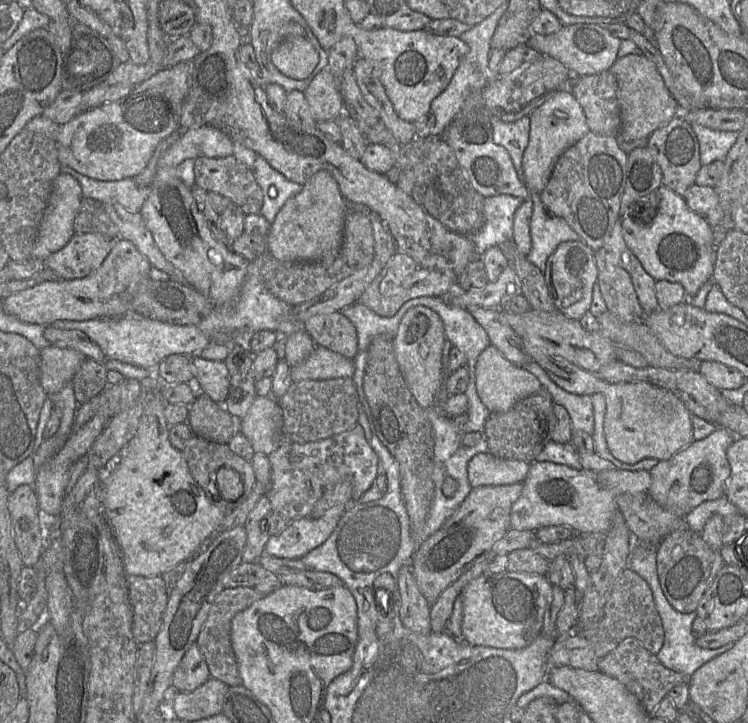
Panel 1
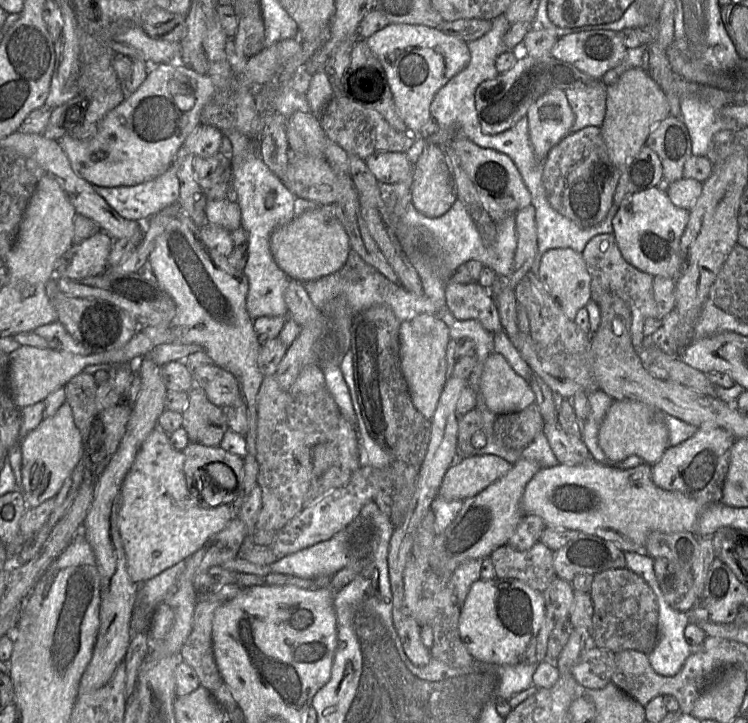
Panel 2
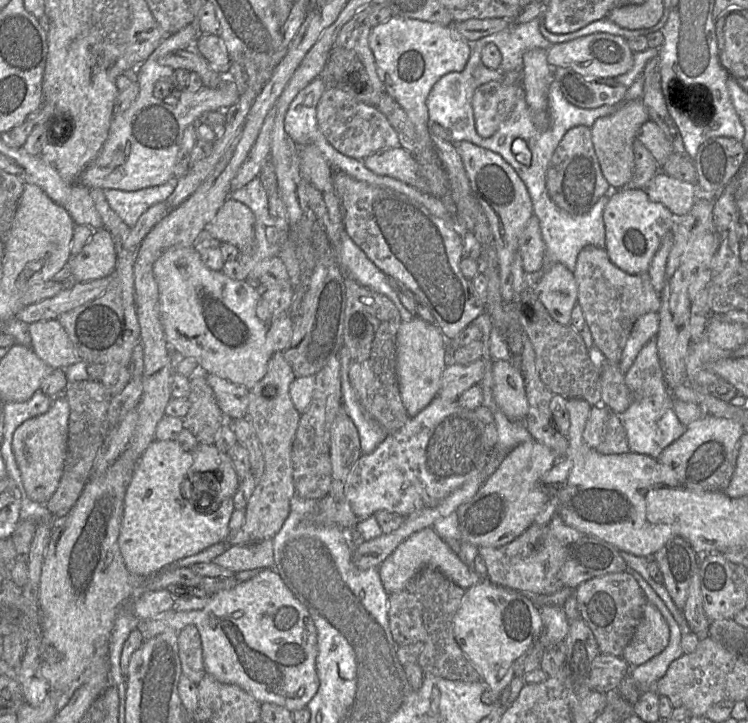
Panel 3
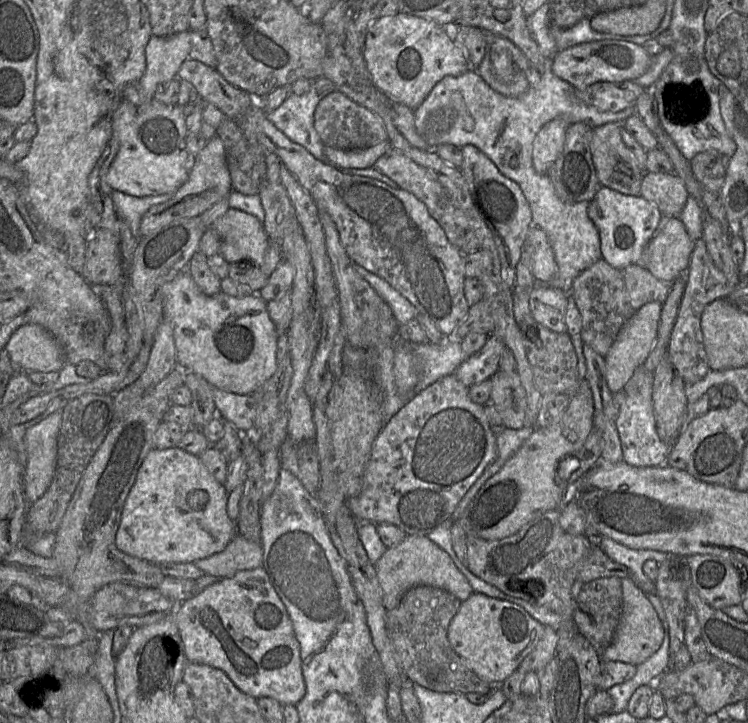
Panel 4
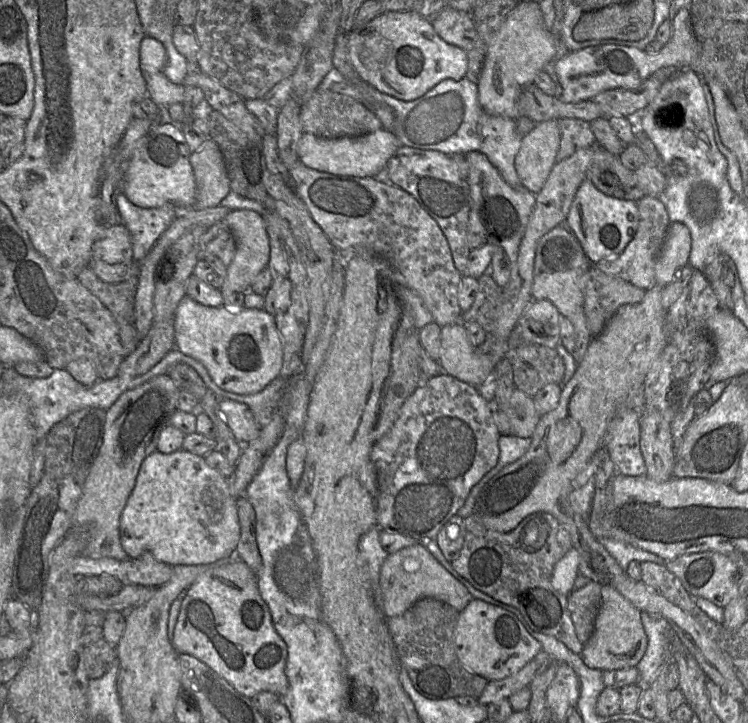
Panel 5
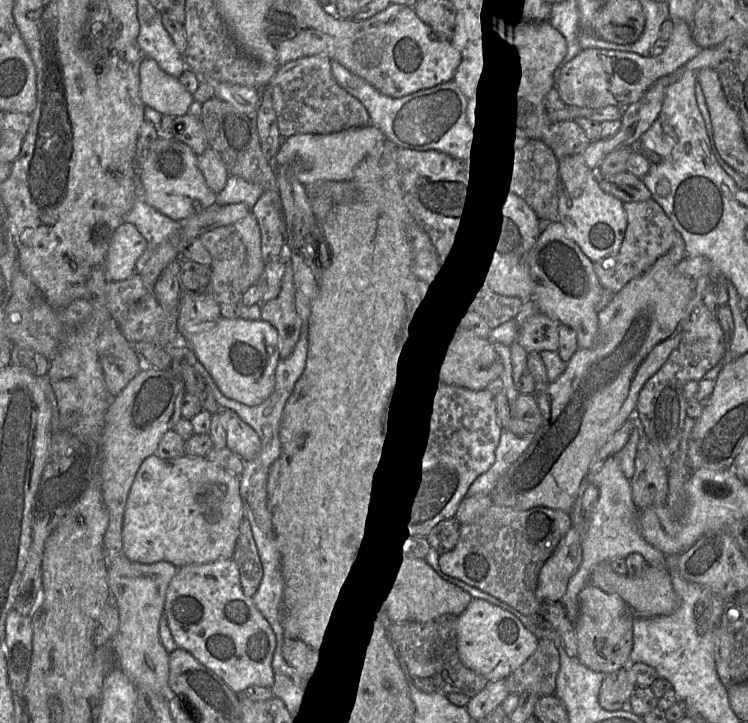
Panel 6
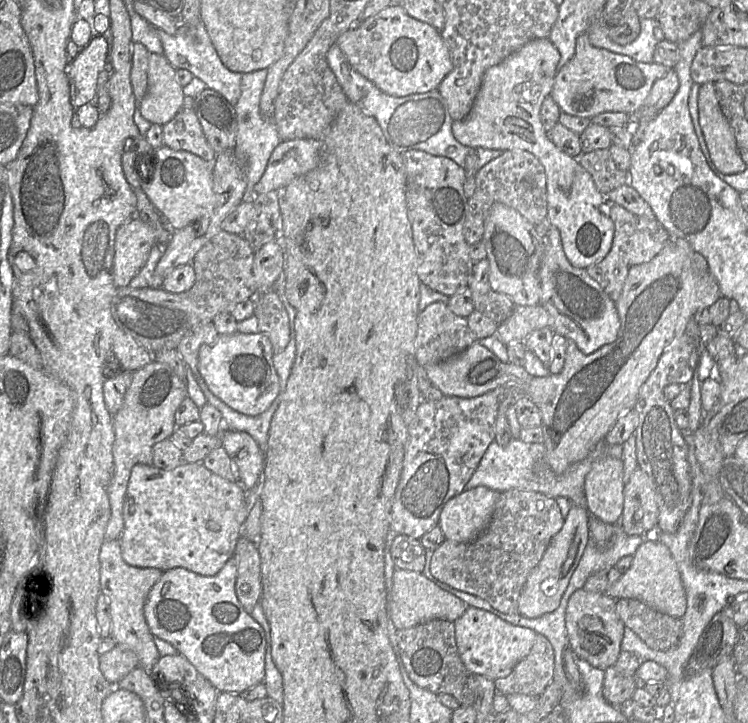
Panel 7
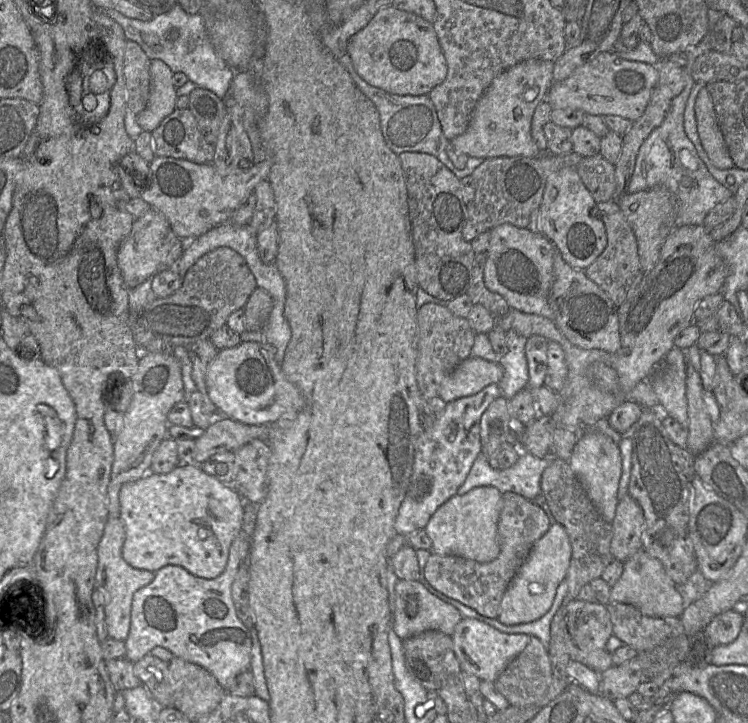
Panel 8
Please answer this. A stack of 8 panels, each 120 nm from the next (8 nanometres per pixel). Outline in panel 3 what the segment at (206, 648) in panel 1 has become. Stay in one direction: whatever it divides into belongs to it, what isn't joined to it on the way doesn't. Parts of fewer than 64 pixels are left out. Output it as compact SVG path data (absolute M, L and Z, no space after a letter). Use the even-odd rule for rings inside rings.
M187 625L178 632L178 655L182 673L198 684L207 672L203 662L201 637L194 625Z

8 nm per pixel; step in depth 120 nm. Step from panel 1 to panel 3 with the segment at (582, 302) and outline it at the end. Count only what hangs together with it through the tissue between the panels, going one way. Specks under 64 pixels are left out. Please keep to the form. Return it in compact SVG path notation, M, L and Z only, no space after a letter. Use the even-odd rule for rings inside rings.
M561 263L554 264L534 291L556 322L570 324L572 309L578 303L578 288L573 271Z

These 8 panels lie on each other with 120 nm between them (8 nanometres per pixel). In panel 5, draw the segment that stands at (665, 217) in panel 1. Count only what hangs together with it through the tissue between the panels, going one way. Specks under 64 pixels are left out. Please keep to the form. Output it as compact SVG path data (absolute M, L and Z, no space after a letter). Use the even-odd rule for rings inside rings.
M585 178L577 189L565 225L580 242L584 252L595 264L620 254L633 239L639 223L635 201L608 196Z

